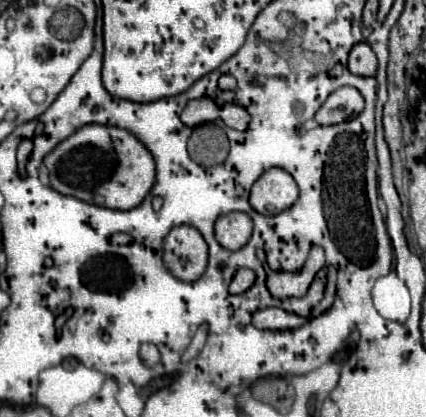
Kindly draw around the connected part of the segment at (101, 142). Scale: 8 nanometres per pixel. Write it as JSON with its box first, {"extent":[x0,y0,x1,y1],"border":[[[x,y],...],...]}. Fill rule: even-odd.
{"extent":[45,124,155,210],"border":[[[87,124],[79,128],[45,156],[45,166],[49,168],[51,188],[57,192],[115,210],[139,206],[155,184],[155,160],[151,152],[139,138],[117,126]]]}

